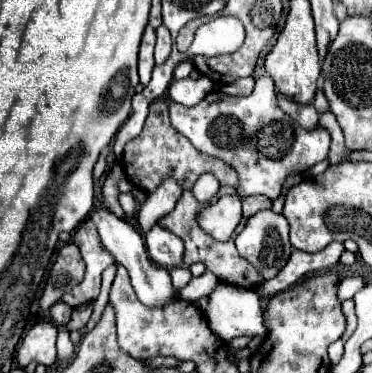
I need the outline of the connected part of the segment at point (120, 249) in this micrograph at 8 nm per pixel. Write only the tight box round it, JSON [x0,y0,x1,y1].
[92,209,178,307]

